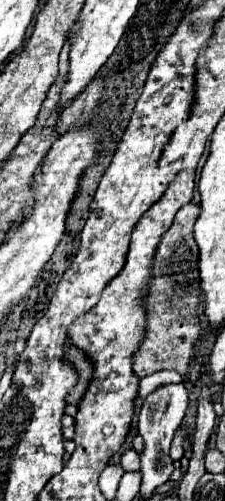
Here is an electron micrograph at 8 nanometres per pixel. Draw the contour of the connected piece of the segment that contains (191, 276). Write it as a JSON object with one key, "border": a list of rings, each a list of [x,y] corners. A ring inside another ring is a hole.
{"border":[[[188,202],[178,210],[172,226],[160,238],[158,250],[152,262],[152,278],[144,296],[146,310],[146,334],[142,344],[134,352],[134,374],[144,378],[158,370],[176,370],[186,376],[190,362],[196,356],[196,342],[200,338],[200,278],[198,278],[198,246],[192,234],[194,222],[200,214],[200,206]]]}

